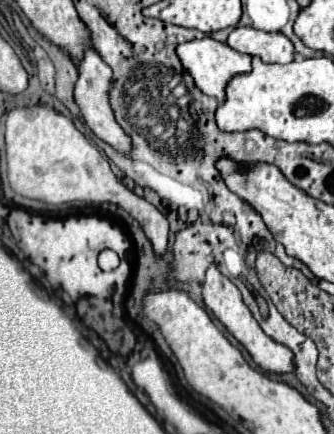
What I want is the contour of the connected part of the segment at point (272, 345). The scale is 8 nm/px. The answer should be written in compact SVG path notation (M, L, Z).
M213 265L209 267L205 281L203 281L203 301L207 305L207 309L211 309L211 313L227 327L227 331L249 351L249 355L253 357L253 361L265 369L271 371L275 375L285 375L285 373L295 373L295 361L293 361L293 351L273 339L269 339L269 335L263 333L263 329L259 327L259 323L255 321L255 317L251 315L251 311L247 309L247 305L241 299L241 291Z

